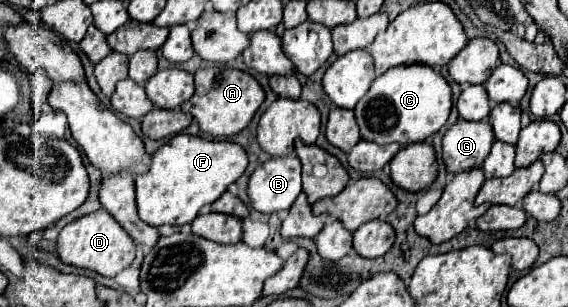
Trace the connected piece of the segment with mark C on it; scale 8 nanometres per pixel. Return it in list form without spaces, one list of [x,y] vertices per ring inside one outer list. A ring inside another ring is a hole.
[[[409,64],[389,68],[377,76],[369,92],[357,102],[355,118],[361,128],[361,138],[377,144],[399,142],[407,146],[433,136],[449,118],[453,106],[453,94],[447,80],[425,64]]]

